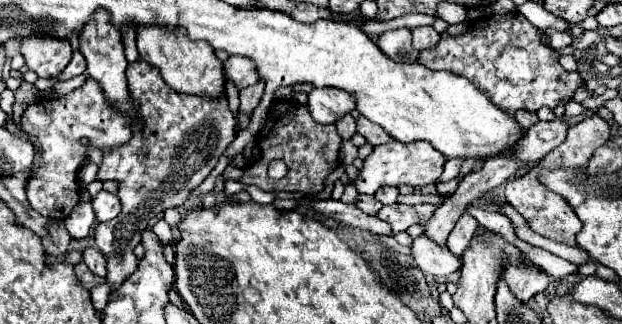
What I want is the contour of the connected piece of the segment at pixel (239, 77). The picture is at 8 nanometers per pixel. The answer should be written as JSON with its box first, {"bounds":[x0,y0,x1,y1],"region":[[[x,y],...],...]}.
{"bounds":[224,56,260,88],"region":[[[230,56],[224,62],[224,74],[226,74],[226,78],[232,78],[238,88],[254,86],[260,80],[254,62],[244,56]]]}

